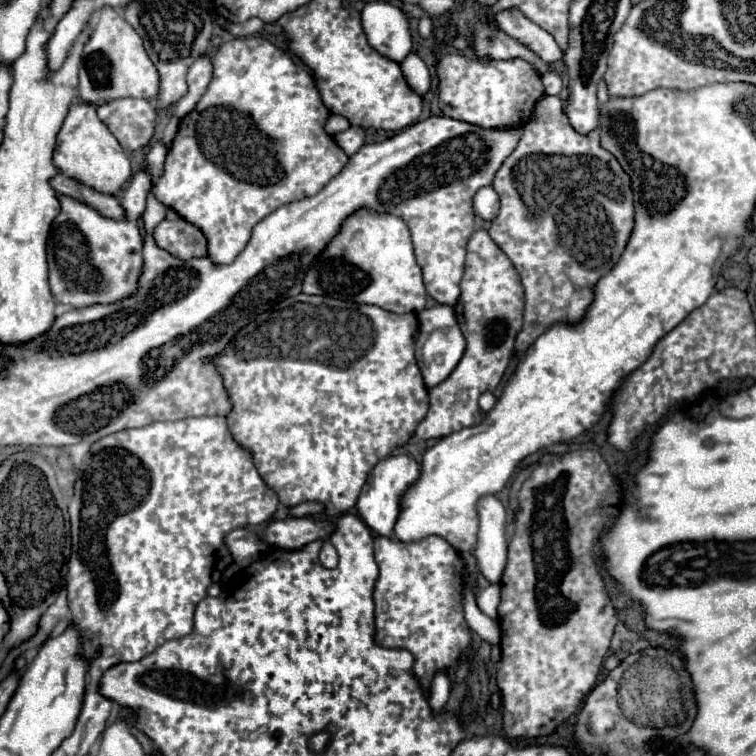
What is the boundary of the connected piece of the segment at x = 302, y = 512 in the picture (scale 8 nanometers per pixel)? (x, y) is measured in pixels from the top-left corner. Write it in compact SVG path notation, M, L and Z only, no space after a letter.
M304 502L290 508L290 513L295 517L304 517L310 514L321 514L323 511L321 502Z

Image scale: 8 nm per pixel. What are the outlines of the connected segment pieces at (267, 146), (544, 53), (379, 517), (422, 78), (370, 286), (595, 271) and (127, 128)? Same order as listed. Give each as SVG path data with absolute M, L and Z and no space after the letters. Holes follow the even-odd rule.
M233 38L233 40L225 42L215 52L215 56L213 56L213 80L211 80L207 92L203 94L203 98L197 102L195 110L189 112L181 120L179 132L177 132L175 142L173 142L169 154L167 154L167 160L165 160L163 176L153 184L153 196L161 204L165 204L167 208L173 208L181 218L185 218L187 222L195 224L205 234L205 238L209 242L209 258L215 264L231 264L239 256L239 252L247 246L247 242L251 238L251 230L253 230L253 226L257 222L261 222L265 216L269 216L271 212L275 212L283 204L289 204L289 202L295 202L295 200L303 200L305 196L317 194L333 176L337 176L343 170L343 166L345 166L345 162L349 158L341 152L341 148L325 132L323 124L325 124L327 118L329 118L329 110L321 102L321 96L319 96L319 92L315 88L315 82L313 82L309 72L299 68L283 50L275 48L265 38ZM197 130L203 130L203 152L201 152L201 146L199 146L199 140L197 140Z
M509 8L509 10L497 12L493 18L503 32L517 38L527 48L531 48L535 54L539 54L545 62L549 62L553 66L555 72L565 70L563 52L557 46L555 38L549 32L545 32L543 28L539 28L535 22L525 18L519 8Z
M387 456L385 460L377 462L364 484L357 500L357 512L361 520L379 536L393 536L393 522L399 514L399 500L401 494L419 478L419 464L411 456Z
M409 54L405 58L405 62L401 64L403 76L407 80L407 84L419 94L425 96L429 90L429 70L425 66L425 62L417 56L417 54Z
M361 208L345 218L337 236L307 270L301 292L357 304L375 304L395 314L419 314L427 302L421 268L413 254L407 224L399 216L379 214L369 208Z
M543 96L537 102L533 120L511 156L505 158L493 178L493 188L501 198L501 210L489 226L491 238L501 246L517 268L525 288L525 322L517 334L515 352L525 352L537 336L553 322L579 322L593 302L593 286L619 260L633 230L633 190L629 176L621 170L617 158L599 146L599 134L577 134L565 118L557 96Z
M117 98L97 106L101 122L111 130L125 150L137 150L153 138L157 112L149 100Z

